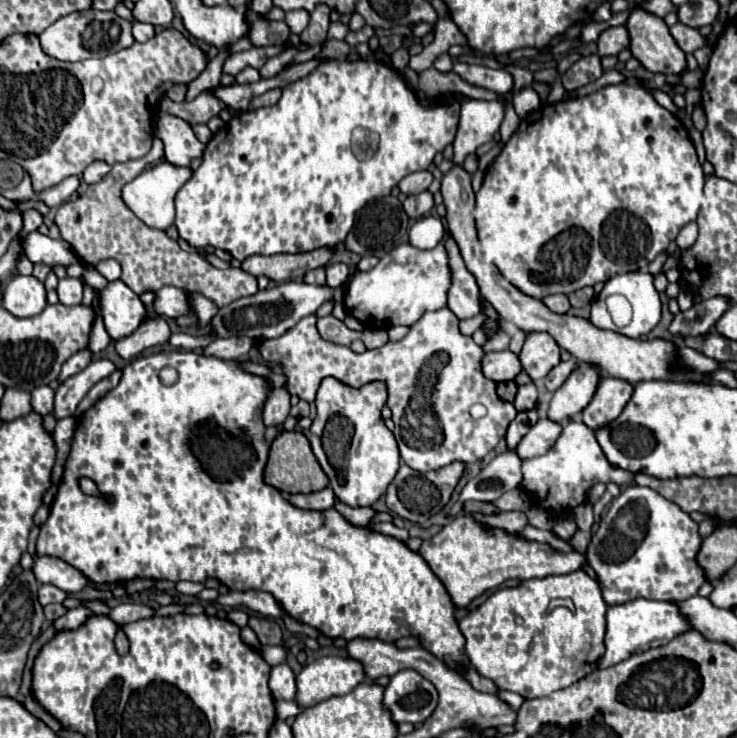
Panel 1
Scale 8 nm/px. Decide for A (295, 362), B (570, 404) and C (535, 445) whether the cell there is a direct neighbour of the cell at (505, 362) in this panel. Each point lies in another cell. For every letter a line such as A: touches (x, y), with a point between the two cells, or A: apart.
A: touches (482, 371)
B: apart
C: apart

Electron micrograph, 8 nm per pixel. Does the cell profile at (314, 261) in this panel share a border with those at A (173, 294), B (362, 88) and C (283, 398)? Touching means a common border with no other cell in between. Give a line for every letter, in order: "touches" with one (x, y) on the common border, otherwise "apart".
A: apart
B: touches (289, 253)
C: apart

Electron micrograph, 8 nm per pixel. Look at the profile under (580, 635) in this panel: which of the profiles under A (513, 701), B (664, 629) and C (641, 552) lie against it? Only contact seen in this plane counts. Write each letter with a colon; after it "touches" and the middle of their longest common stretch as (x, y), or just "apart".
A: touches (514, 692)
B: touches (603, 638)
C: touches (602, 594)

